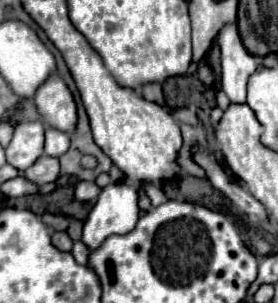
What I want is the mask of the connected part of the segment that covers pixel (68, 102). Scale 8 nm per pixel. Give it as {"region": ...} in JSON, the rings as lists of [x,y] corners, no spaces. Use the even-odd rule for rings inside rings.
{"region":[[[51,73],[45,83],[35,93],[35,105],[41,117],[55,129],[71,133],[77,123],[77,109],[71,91],[65,81],[55,73]]]}

